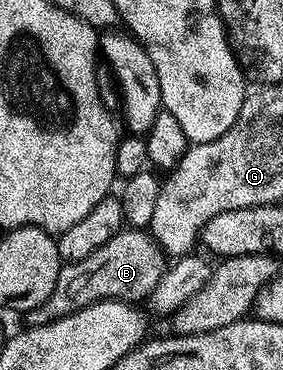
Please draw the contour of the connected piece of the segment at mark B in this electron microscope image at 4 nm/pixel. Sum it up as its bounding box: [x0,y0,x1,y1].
[26,227,168,327]

